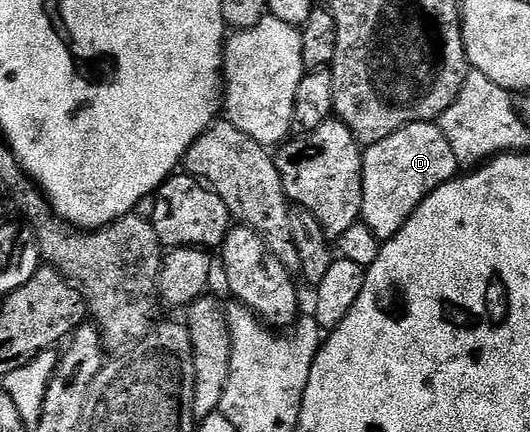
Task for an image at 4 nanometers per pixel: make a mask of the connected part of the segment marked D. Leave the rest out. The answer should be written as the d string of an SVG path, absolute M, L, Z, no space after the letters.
M408 122L407 125L402 126L397 132L390 134L385 140L372 142L363 150L363 213L361 215L361 221L367 225L380 240L393 237L395 233L411 219L411 214L414 210L416 210L438 186L443 186L446 182L456 177L456 175L460 173L460 170L461 167L457 156L453 156L453 148L449 146L449 140L445 140L445 132L438 124L435 122Z

